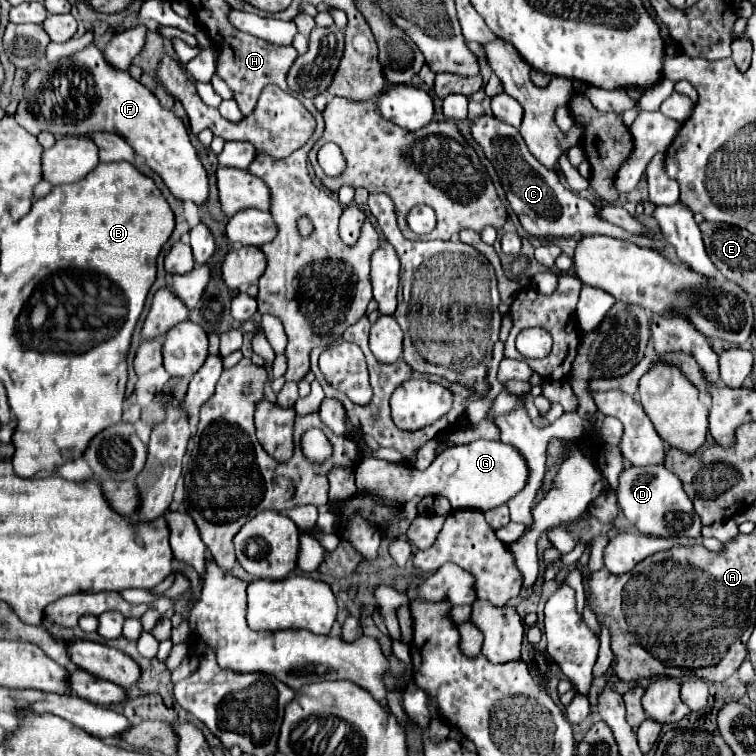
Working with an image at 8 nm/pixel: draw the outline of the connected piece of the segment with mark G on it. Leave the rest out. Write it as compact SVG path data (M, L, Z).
M473 441L467 445L455 445L441 451L425 471L419 471L405 463L389 463L377 457L365 457L357 471L355 483L357 493L373 495L377 501L389 507L405 507L415 497L445 497L453 511L475 509L489 511L507 503L519 491L523 491L529 479L529 467L525 457L503 441Z

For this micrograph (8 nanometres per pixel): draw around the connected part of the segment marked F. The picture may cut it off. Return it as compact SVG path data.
M89 43L85 49L57 63L43 63L23 79L23 99L13 119L31 135L43 131L53 135L91 135L101 129L119 133L137 155L163 179L169 191L179 199L205 203L209 185L207 173L189 141L183 121L157 103L157 97L137 83L127 71L113 67L103 51Z

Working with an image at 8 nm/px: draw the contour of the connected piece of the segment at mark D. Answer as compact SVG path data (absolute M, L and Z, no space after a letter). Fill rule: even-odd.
M663 465L629 467L619 475L617 501L631 525L645 535L657 537L701 537L701 519L693 509L689 495L683 491L681 481Z

